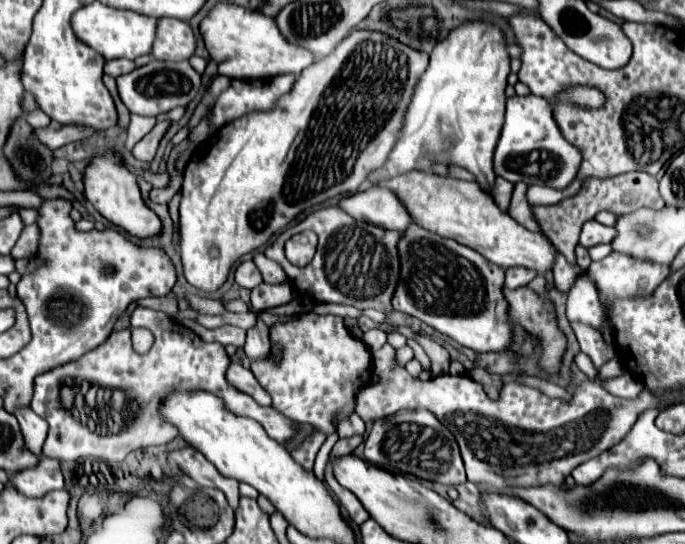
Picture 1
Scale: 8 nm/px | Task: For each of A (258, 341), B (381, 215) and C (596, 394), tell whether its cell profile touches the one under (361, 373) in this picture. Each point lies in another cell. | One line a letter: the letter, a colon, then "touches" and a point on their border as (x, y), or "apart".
A: touches (261, 359)
B: apart
C: touches (357, 395)

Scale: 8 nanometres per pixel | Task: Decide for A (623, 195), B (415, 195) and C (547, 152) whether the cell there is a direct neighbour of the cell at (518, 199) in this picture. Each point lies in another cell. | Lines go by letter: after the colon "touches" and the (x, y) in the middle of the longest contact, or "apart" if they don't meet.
A: touches (535, 219)
B: touches (522, 224)
C: touches (523, 182)

